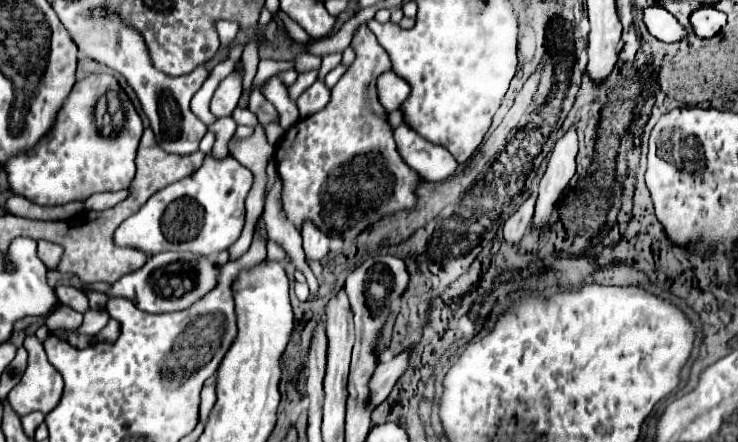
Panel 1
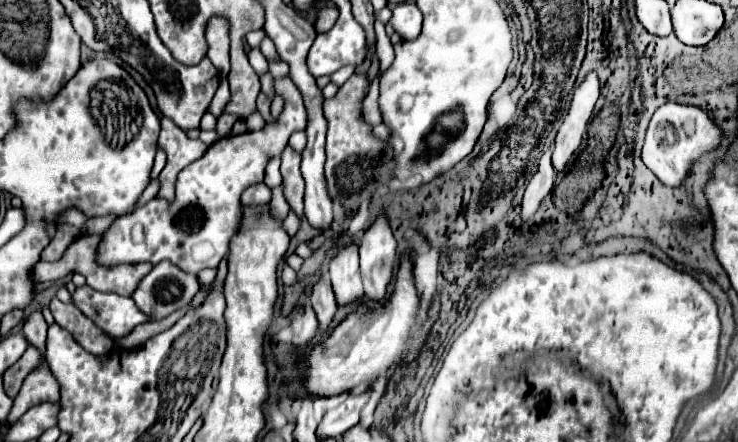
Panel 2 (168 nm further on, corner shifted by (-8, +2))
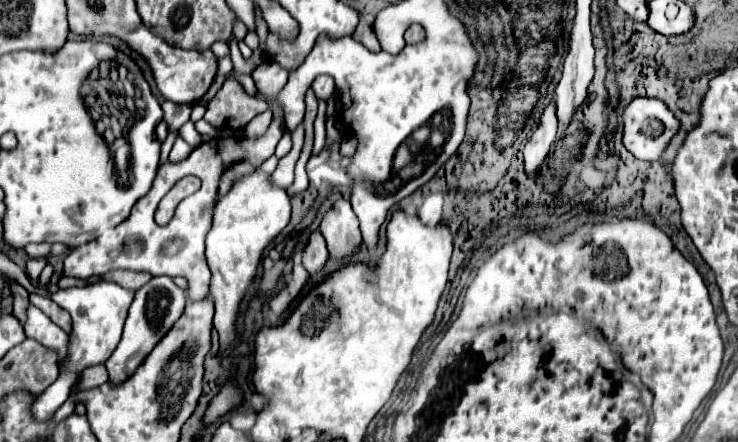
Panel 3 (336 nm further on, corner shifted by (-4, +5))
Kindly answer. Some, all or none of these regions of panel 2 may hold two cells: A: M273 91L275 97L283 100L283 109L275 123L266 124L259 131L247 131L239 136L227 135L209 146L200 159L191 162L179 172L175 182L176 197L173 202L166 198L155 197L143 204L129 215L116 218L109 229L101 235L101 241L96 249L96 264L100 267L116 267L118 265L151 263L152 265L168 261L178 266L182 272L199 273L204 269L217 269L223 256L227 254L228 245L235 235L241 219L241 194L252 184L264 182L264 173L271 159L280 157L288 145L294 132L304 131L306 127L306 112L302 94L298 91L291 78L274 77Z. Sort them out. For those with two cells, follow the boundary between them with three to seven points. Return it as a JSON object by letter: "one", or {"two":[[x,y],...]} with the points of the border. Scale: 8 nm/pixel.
{"A":"one"}

